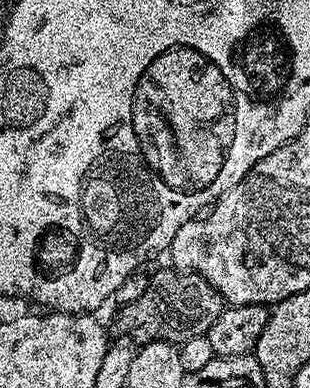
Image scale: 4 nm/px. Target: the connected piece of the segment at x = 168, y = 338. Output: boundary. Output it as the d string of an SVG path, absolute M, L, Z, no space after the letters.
M168 269L152 271L148 275L149 283L143 296L117 310L117 326L122 335L142 343L180 344L200 334L208 335L211 324L219 320L227 305L221 293L203 275L193 270Z

